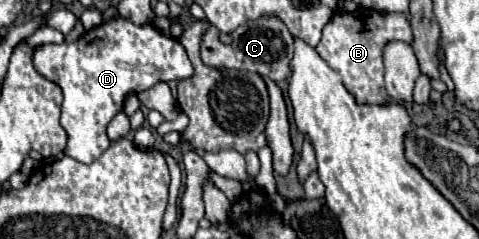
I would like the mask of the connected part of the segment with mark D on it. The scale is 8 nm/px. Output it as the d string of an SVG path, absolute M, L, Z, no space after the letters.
M112 18L106 24L100 24L98 28L88 30L80 40L72 44L42 44L34 48L32 62L38 74L42 74L46 80L58 84L64 92L62 102L62 118L60 124L68 134L68 144L64 148L66 156L72 156L74 160L80 160L82 164L90 164L102 156L102 152L110 146L110 140L106 136L108 122L122 110L124 98L134 92L148 90L156 82L170 82L170 80L182 80L192 76L192 64L180 46L176 38L164 36L160 30L156 30L152 24L134 26L130 20L124 18Z

